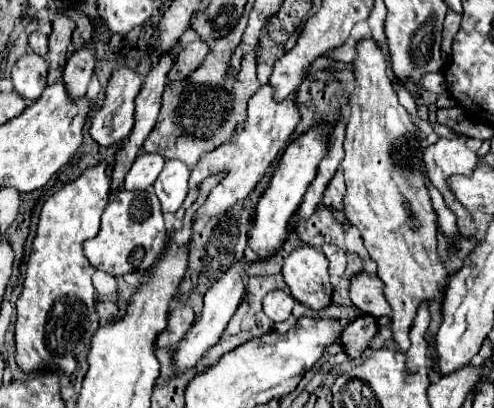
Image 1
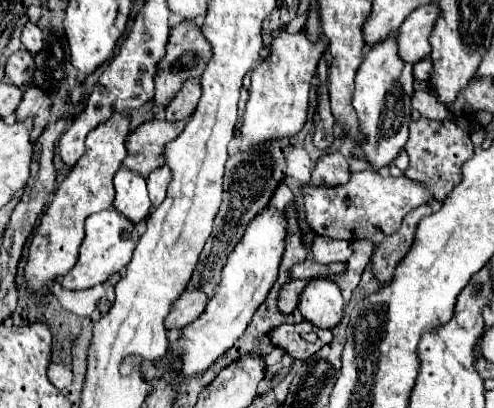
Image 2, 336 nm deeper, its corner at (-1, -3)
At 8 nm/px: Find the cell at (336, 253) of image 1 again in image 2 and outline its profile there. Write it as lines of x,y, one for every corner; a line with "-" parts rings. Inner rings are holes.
317,236
313,240
313,258
319,264
333,264
333,262
347,262
353,254
353,246
349,240
335,240
327,236

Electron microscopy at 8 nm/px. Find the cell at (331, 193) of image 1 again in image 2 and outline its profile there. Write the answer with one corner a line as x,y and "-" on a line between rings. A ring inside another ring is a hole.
325,154
319,158
313,174
311,184
313,186
339,186
349,180
349,166
343,154

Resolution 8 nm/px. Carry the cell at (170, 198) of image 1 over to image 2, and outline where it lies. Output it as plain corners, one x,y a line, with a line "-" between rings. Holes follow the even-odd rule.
167,166
157,168
153,174
147,178
147,188
149,188
149,198
153,206
159,206
167,198
167,188
171,184
171,170

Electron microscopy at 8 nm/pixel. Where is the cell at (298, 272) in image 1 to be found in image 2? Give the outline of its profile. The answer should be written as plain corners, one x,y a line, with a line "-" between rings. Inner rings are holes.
313,278
301,292
297,310
317,328
333,328
343,316
345,300
339,286
327,278

